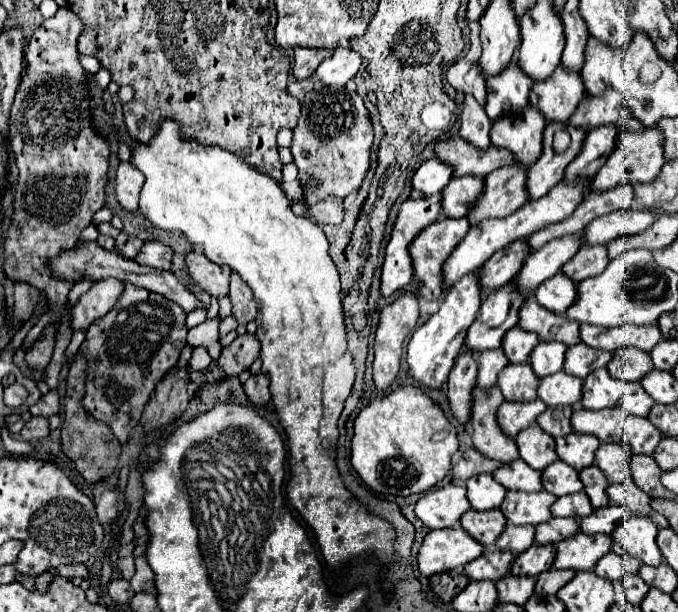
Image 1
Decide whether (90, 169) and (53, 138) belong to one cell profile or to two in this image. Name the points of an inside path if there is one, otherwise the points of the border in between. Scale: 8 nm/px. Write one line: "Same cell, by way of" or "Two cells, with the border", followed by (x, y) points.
Same cell, by way of (71, 153)

